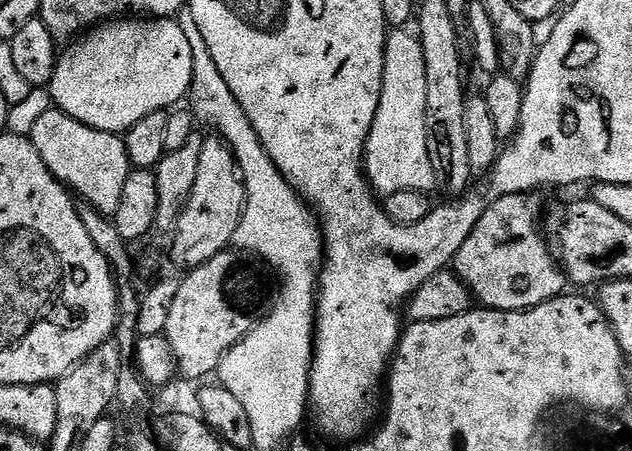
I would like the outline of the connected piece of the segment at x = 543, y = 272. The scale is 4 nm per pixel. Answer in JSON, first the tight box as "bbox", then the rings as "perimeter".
{"bbox":[453,192,569,312],"perimeter":[[[526,192],[494,197],[488,203],[485,214],[481,214],[481,222],[473,226],[473,234],[465,238],[461,250],[455,255],[453,271],[463,279],[465,286],[471,289],[472,297],[482,307],[492,308],[498,312],[527,312],[564,295],[566,288],[563,287],[568,287],[569,281],[548,237],[541,231],[539,198],[538,195]]]}

